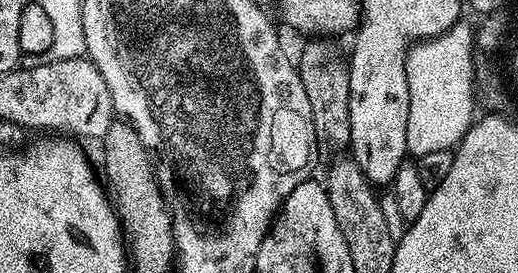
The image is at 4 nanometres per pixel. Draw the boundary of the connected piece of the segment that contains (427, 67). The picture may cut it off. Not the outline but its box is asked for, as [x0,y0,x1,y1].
[407,22,477,158]

